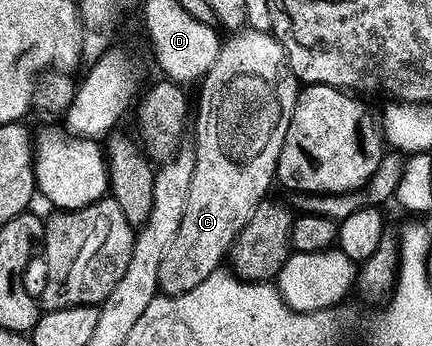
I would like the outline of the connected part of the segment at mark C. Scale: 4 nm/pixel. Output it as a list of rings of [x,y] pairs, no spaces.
[[[242,28],[229,39],[226,37],[221,43],[221,50],[217,53],[215,64],[205,73],[201,86],[201,99],[195,102],[195,114],[197,110],[197,143],[191,146],[195,156],[195,172],[191,176],[191,188],[187,192],[187,208],[183,208],[183,220],[179,220],[179,232],[175,232],[175,240],[163,252],[163,264],[159,264],[159,280],[157,281],[160,293],[165,296],[191,292],[195,284],[203,284],[211,272],[215,272],[222,265],[223,259],[228,255],[229,249],[233,246],[233,241],[238,232],[251,220],[251,212],[260,202],[266,201],[269,185],[277,178],[277,161],[279,160],[279,148],[283,148],[283,136],[287,136],[287,124],[291,124],[291,112],[295,112],[295,100],[299,83],[297,77],[291,72],[287,64],[287,56],[283,48],[278,44],[270,31],[257,31],[250,28]]]

